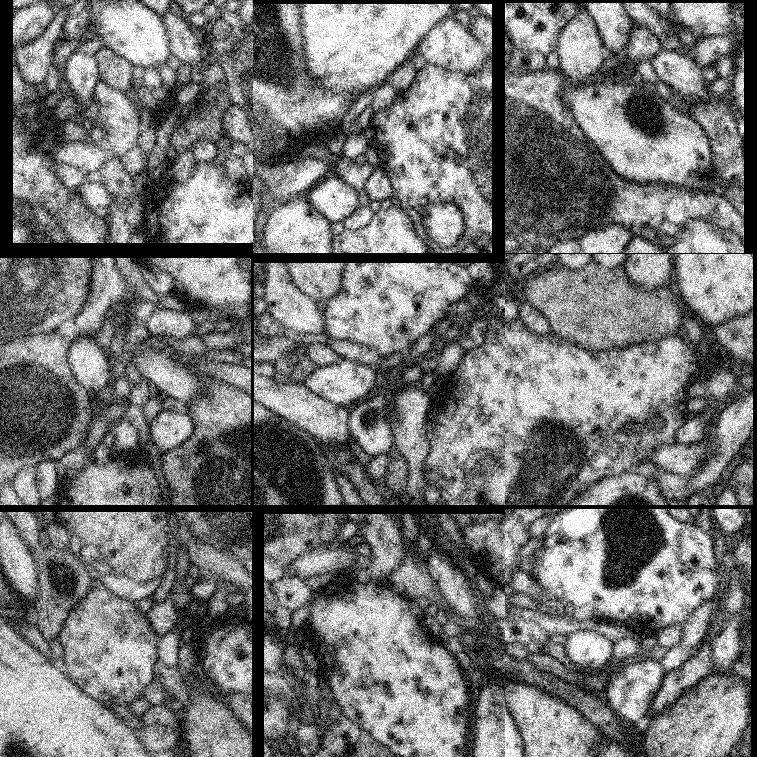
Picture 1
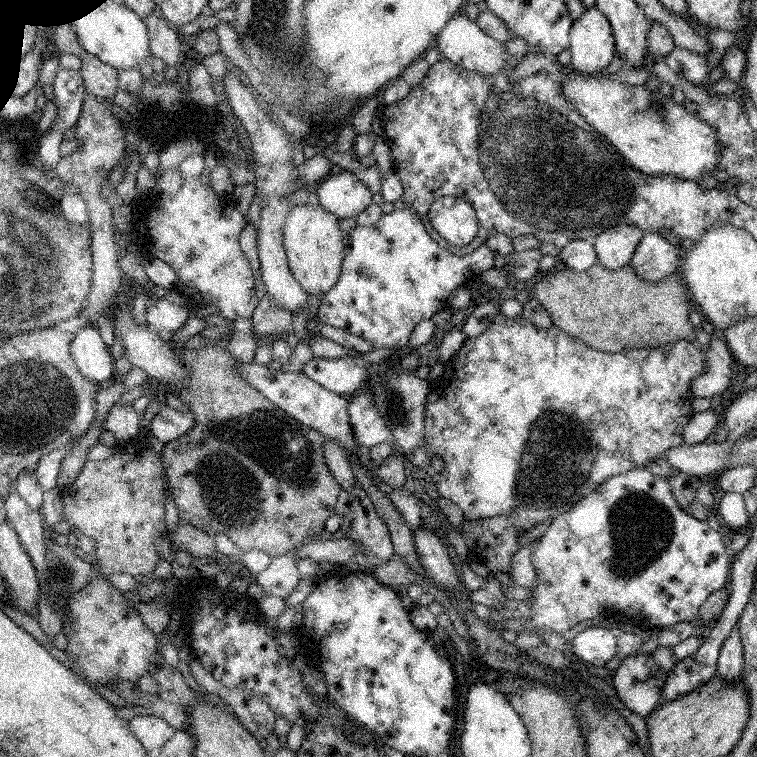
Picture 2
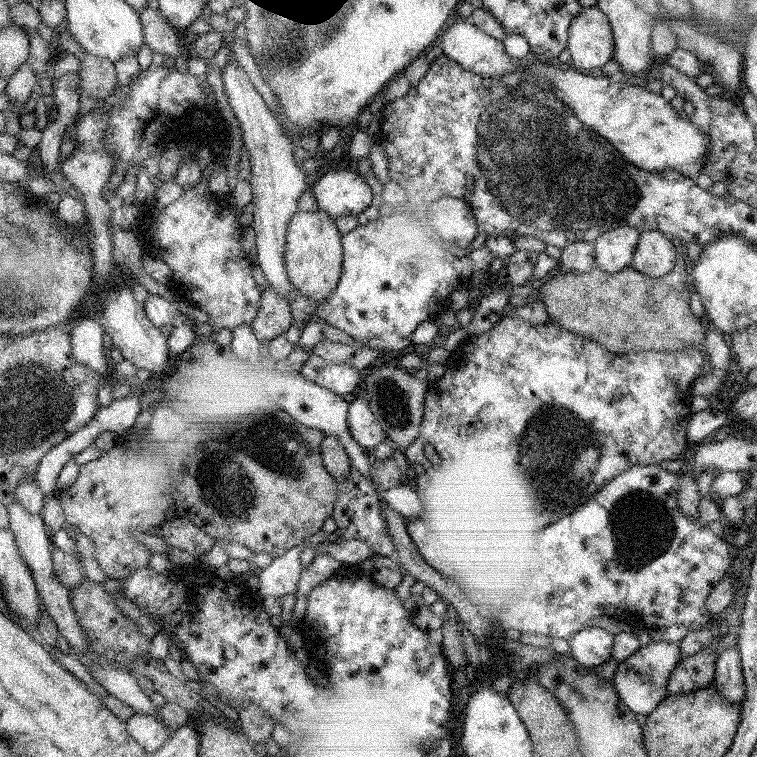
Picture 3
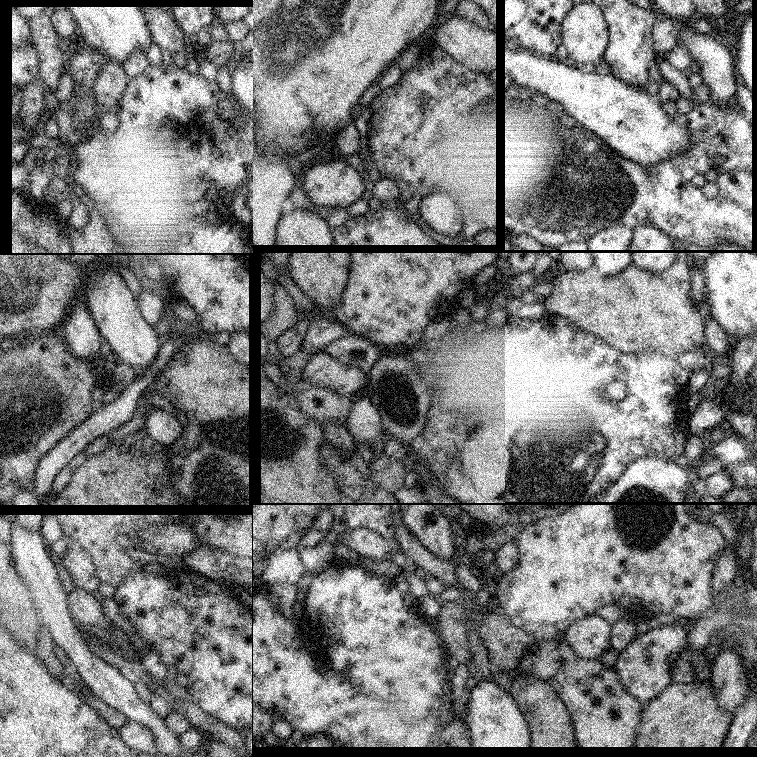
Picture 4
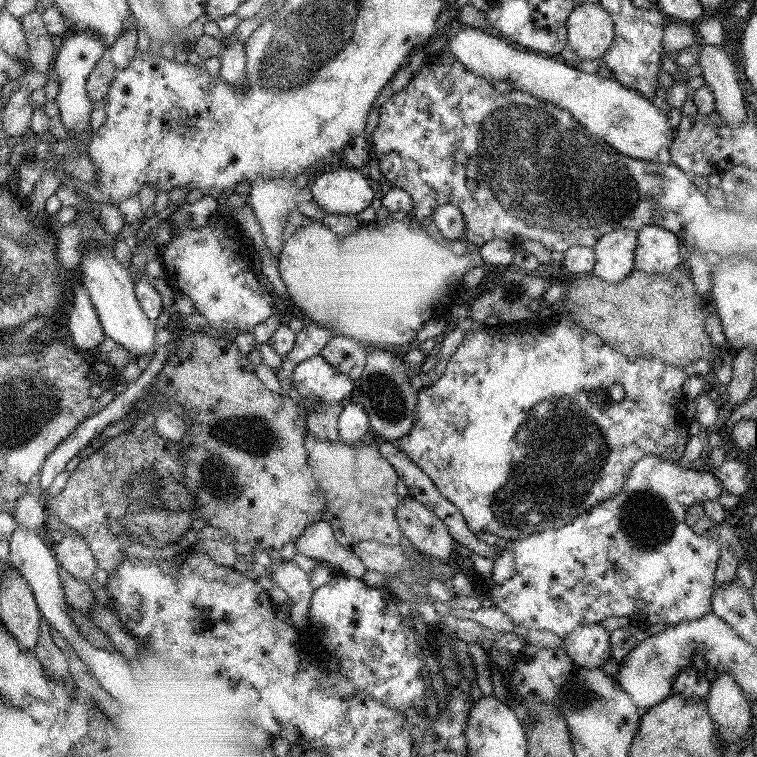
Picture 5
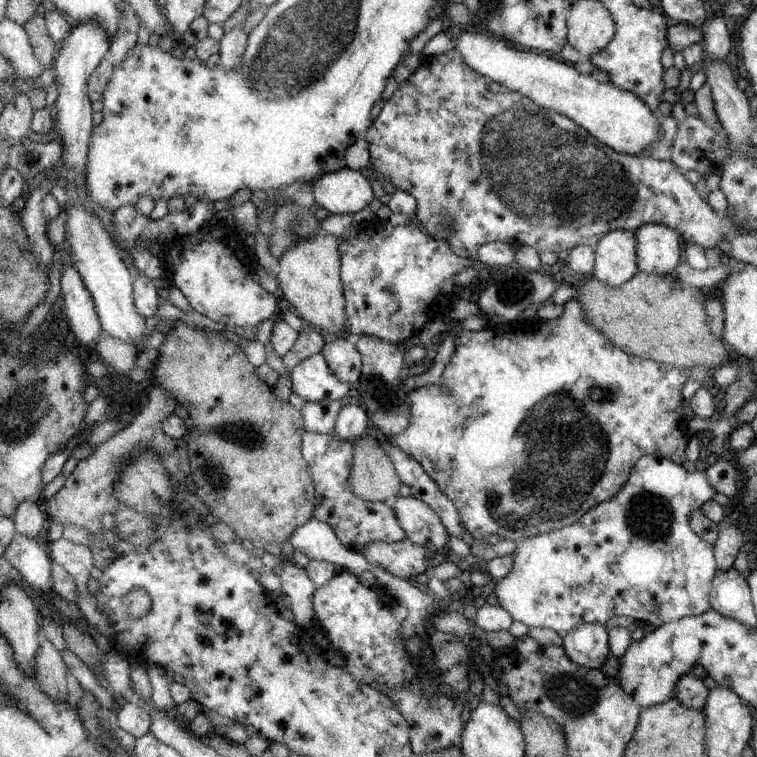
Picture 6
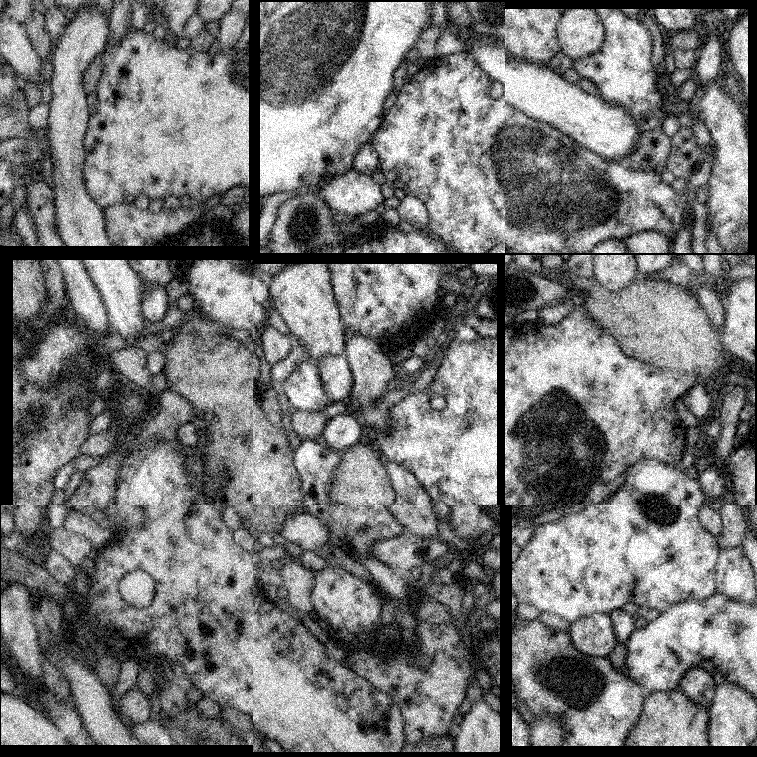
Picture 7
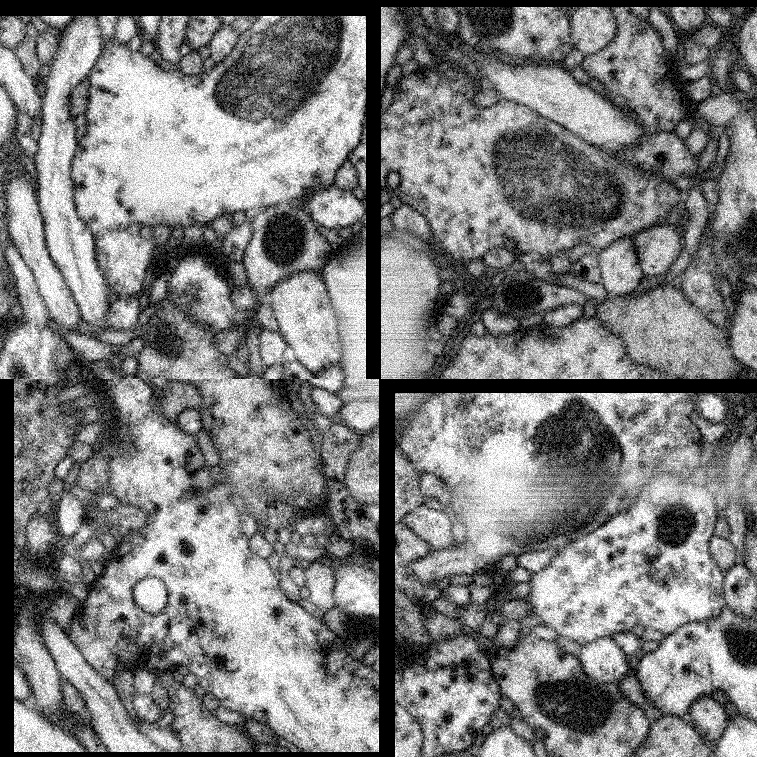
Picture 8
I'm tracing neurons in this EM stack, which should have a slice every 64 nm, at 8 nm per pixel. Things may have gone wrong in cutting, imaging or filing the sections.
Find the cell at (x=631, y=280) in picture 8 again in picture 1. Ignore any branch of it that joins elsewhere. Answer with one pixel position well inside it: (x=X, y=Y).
(x=602, y=248)

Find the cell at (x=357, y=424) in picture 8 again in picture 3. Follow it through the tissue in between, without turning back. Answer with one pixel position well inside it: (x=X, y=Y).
(x=365, y=429)

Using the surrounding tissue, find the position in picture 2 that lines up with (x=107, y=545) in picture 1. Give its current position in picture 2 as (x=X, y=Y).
(x=108, y=538)

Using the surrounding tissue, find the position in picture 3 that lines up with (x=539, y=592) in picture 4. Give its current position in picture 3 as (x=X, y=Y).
(x=540, y=602)

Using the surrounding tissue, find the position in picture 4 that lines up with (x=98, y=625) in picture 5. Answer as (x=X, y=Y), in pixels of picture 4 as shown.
(x=97, y=635)

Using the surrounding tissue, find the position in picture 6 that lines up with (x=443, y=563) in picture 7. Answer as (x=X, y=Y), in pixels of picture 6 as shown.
(x=448, y=568)

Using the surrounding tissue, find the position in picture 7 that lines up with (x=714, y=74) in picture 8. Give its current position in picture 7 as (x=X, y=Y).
(x=702, y=76)

